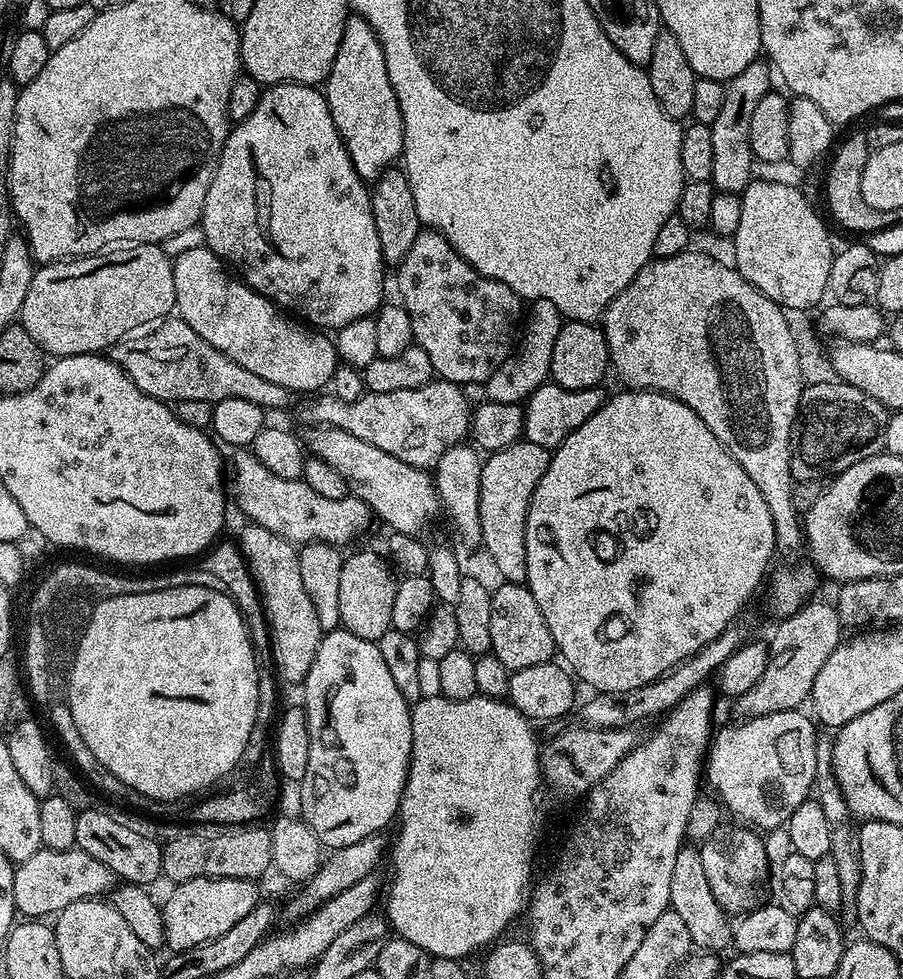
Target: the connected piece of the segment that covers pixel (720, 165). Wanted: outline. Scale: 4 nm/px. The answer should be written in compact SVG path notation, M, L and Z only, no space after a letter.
M757 58L753 64L746 66L746 70L742 70L742 74L738 74L725 83L726 99L724 99L722 111L710 125L712 129L710 143L714 145L714 174L710 183L716 192L743 193L754 179L754 173L752 173L754 157L748 141L750 121L759 100L766 98L766 94L773 87L772 80L774 81L774 76L769 65L763 59Z

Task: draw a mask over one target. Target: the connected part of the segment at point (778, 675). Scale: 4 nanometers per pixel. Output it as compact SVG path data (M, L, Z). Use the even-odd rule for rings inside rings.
M805 603L793 616L783 617L777 623L780 625L777 626L776 633L772 640L767 641L768 661L761 681L735 699L739 717L752 719L766 714L795 711L802 706L802 702L809 699L818 670L825 665L826 658L829 658L842 641L842 625L835 603L816 603Z

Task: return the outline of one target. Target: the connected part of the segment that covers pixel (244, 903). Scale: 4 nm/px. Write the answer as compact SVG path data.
M194 878L190 882L175 885L165 900L160 913L164 923L164 943L173 953L185 952L218 934L226 934L234 922L250 914L254 906L261 903L261 885L246 878Z

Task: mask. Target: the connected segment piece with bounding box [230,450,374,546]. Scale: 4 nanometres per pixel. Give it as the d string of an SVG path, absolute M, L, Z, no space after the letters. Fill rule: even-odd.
M236 450L230 456L230 496L236 499L236 504L248 515L251 523L262 526L282 538L286 538L291 544L303 546L306 544L335 544L345 546L351 540L356 540L368 528L368 523L374 520L373 514L358 497L349 495L346 498L325 498L323 494L317 494L311 486L306 486L303 478L278 478L271 470L266 470L262 462L250 450Z

